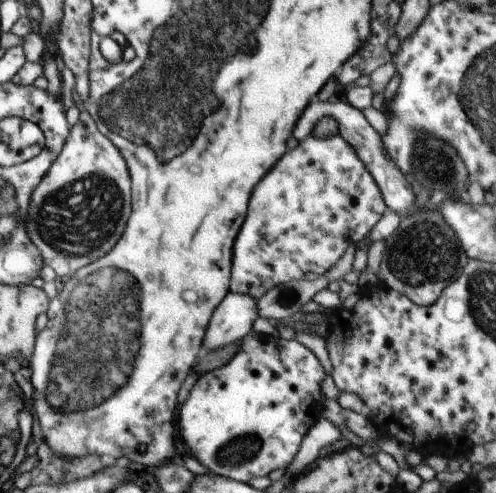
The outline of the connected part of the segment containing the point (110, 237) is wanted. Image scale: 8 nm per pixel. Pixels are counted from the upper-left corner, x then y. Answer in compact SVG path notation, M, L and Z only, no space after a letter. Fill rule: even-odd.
M86 110L80 112L78 122L70 127L61 154L32 192L28 214L29 220L25 222L25 226L29 240L42 252L44 264L51 266L58 278L62 279L68 279L79 268L105 256L105 252L109 252L109 248L113 248L125 232L125 224L131 216L129 169L119 149L99 132L95 121Z

